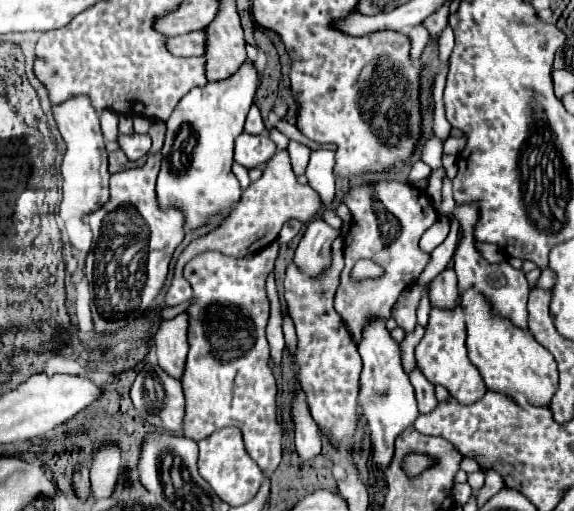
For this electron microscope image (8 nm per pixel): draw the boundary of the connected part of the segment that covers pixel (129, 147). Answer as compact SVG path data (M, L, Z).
M121 134L119 138L117 138L117 142L119 142L119 146L121 146L121 150L125 152L125 156L129 158L129 160L139 160L141 156L145 156L147 152L149 152L149 148L151 148L151 138L149 138L149 134Z

